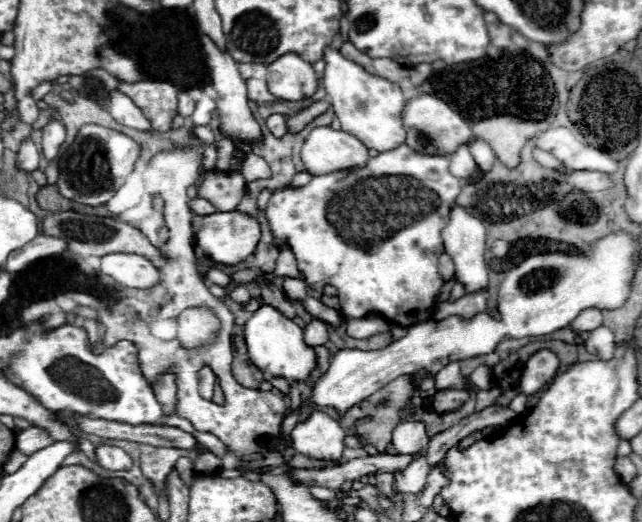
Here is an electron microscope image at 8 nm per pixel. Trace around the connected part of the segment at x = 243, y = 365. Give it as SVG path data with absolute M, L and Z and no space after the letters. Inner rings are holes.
M233 328L233 376L245 388L259 388L263 382L263 372L249 360L247 346L243 340L243 328Z

